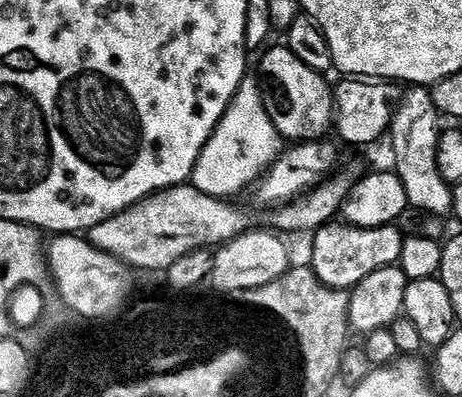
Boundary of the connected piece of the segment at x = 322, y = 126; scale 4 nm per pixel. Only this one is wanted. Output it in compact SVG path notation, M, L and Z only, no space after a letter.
M269 48L265 49L266 57L262 60L262 72L266 75L264 103L276 130L290 142L321 141L336 120L336 96L326 85L327 77L304 66L290 48Z

